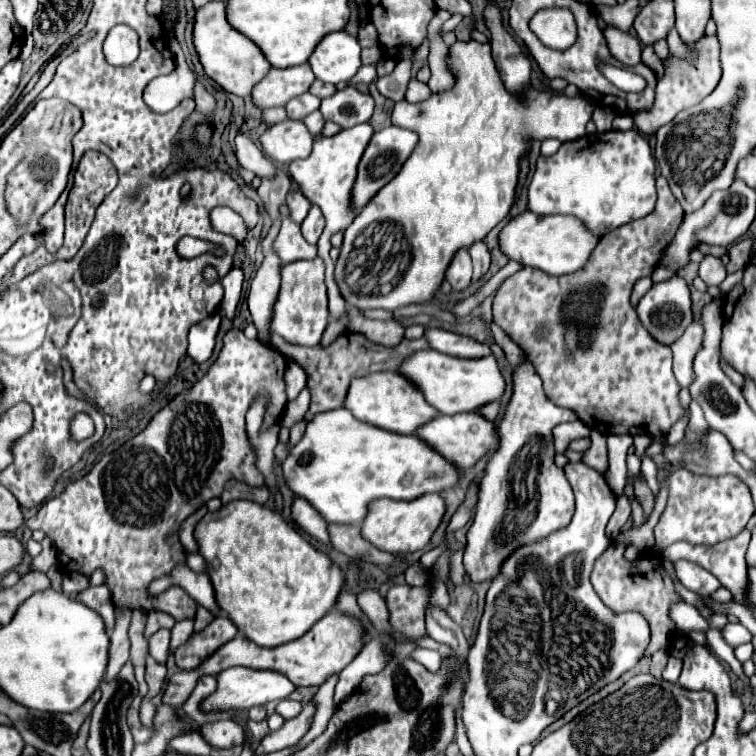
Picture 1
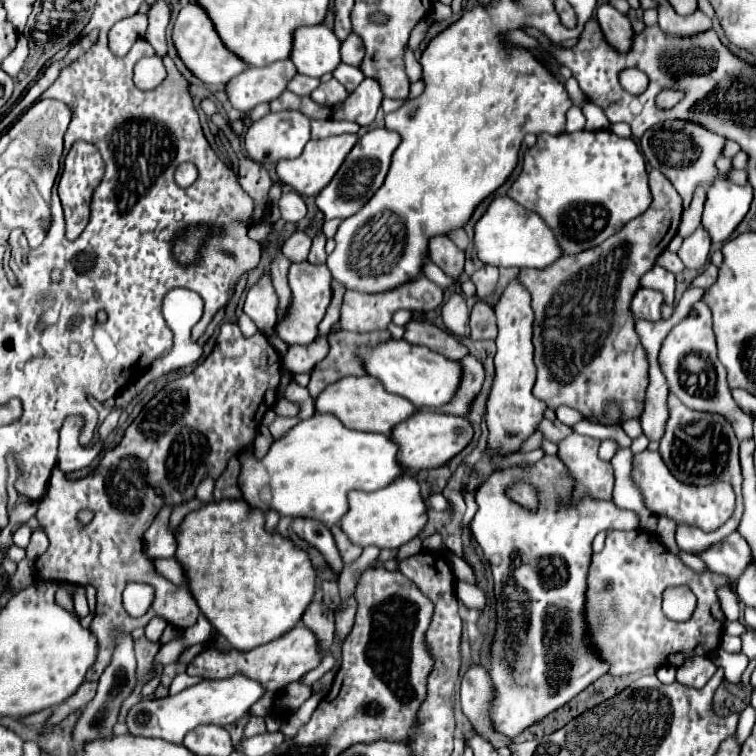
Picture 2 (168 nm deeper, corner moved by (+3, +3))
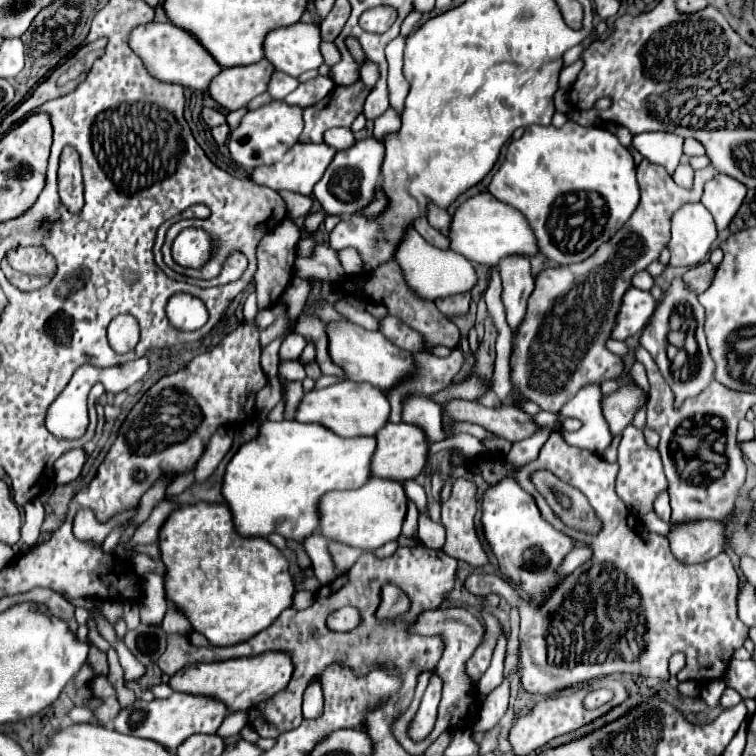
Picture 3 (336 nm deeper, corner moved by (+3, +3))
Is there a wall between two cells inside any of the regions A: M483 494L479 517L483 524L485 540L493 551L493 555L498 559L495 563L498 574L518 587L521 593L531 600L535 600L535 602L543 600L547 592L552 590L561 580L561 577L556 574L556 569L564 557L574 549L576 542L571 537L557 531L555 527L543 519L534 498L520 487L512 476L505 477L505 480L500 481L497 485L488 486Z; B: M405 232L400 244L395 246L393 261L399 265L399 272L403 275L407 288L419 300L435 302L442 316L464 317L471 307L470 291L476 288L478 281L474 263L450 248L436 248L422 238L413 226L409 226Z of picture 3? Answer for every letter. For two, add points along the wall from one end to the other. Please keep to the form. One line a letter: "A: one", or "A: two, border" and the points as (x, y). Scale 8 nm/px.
A: one
B: two, border (469, 292), (447, 296), (435, 302)

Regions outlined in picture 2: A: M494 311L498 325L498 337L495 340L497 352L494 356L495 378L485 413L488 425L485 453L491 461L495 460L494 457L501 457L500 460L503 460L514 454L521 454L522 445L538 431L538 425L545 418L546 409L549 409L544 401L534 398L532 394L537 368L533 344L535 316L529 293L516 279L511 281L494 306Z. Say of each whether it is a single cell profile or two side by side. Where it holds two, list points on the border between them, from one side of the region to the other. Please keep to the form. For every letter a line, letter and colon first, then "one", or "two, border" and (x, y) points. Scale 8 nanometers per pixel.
A: one

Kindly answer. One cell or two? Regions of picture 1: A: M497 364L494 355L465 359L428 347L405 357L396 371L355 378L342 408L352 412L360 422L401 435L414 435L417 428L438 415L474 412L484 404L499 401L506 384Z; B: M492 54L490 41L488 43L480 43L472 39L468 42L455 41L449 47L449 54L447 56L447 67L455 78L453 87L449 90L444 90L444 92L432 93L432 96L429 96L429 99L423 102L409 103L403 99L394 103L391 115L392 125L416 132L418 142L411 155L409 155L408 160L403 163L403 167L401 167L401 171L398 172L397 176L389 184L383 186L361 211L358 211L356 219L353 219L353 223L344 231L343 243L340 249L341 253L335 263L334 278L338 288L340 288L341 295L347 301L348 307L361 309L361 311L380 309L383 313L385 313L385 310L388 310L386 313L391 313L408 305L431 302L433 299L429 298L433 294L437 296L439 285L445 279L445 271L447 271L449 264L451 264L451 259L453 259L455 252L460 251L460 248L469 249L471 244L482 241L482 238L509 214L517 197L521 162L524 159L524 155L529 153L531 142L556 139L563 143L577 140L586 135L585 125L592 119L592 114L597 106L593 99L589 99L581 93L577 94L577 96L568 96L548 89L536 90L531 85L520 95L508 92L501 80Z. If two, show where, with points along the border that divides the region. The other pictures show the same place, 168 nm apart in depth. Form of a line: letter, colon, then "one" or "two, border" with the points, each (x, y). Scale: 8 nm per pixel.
A: two, border (395, 371), (398, 371), (408, 379), (438, 414)
B: one

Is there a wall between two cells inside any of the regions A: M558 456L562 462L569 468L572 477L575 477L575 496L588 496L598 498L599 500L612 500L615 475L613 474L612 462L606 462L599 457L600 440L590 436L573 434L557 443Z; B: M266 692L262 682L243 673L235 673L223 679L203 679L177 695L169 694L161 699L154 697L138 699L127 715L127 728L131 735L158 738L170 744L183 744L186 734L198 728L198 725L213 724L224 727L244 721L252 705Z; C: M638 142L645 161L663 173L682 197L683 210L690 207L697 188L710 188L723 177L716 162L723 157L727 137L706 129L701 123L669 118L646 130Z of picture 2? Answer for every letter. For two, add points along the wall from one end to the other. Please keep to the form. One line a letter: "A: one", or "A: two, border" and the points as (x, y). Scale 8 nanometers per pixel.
A: one
B: one
C: one

